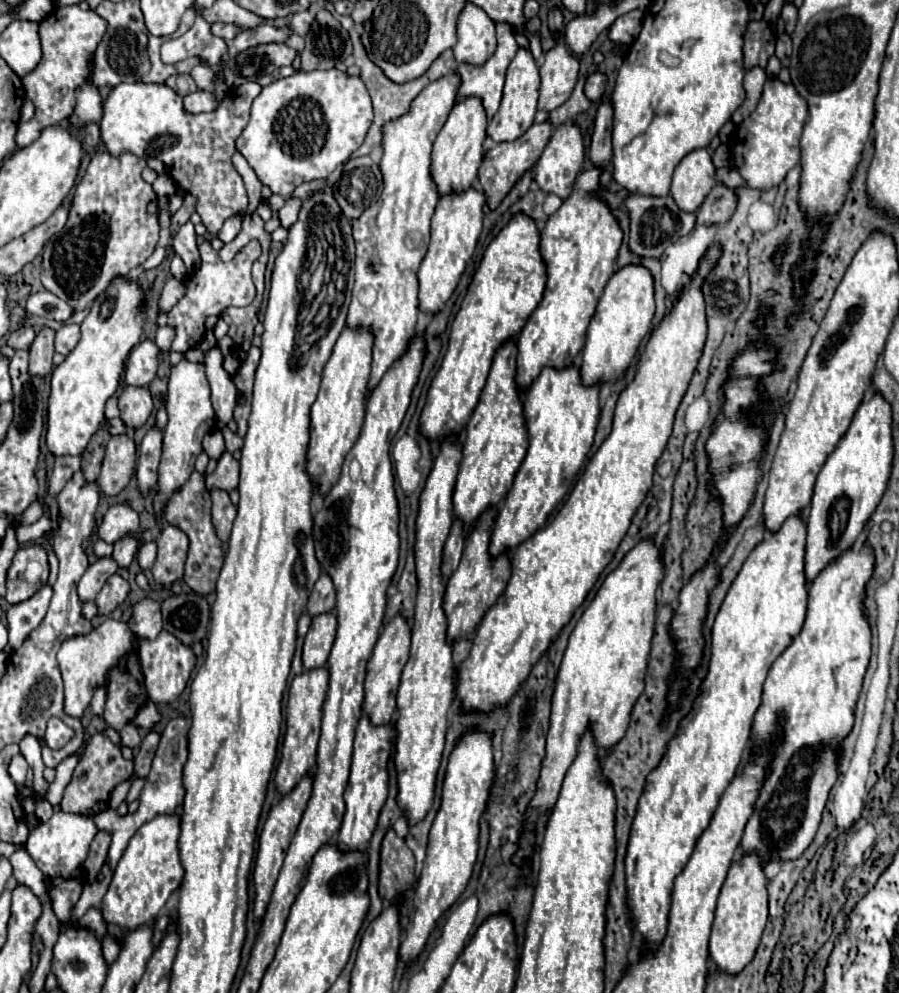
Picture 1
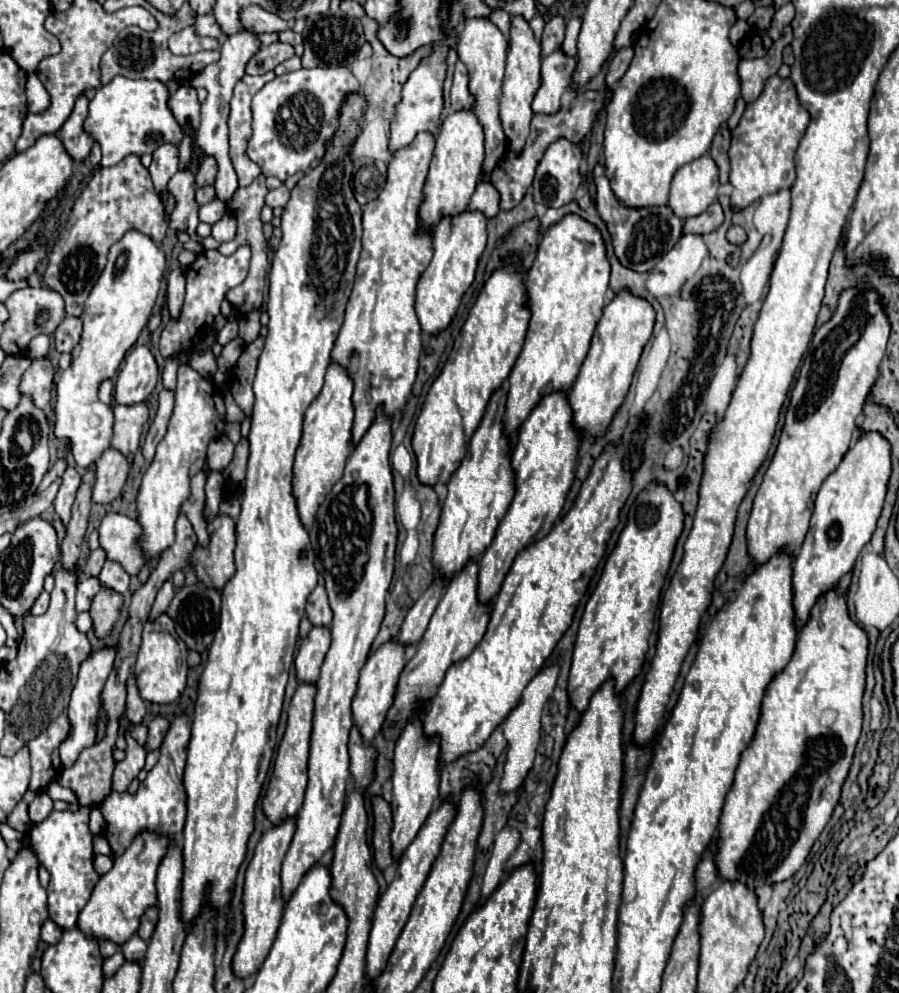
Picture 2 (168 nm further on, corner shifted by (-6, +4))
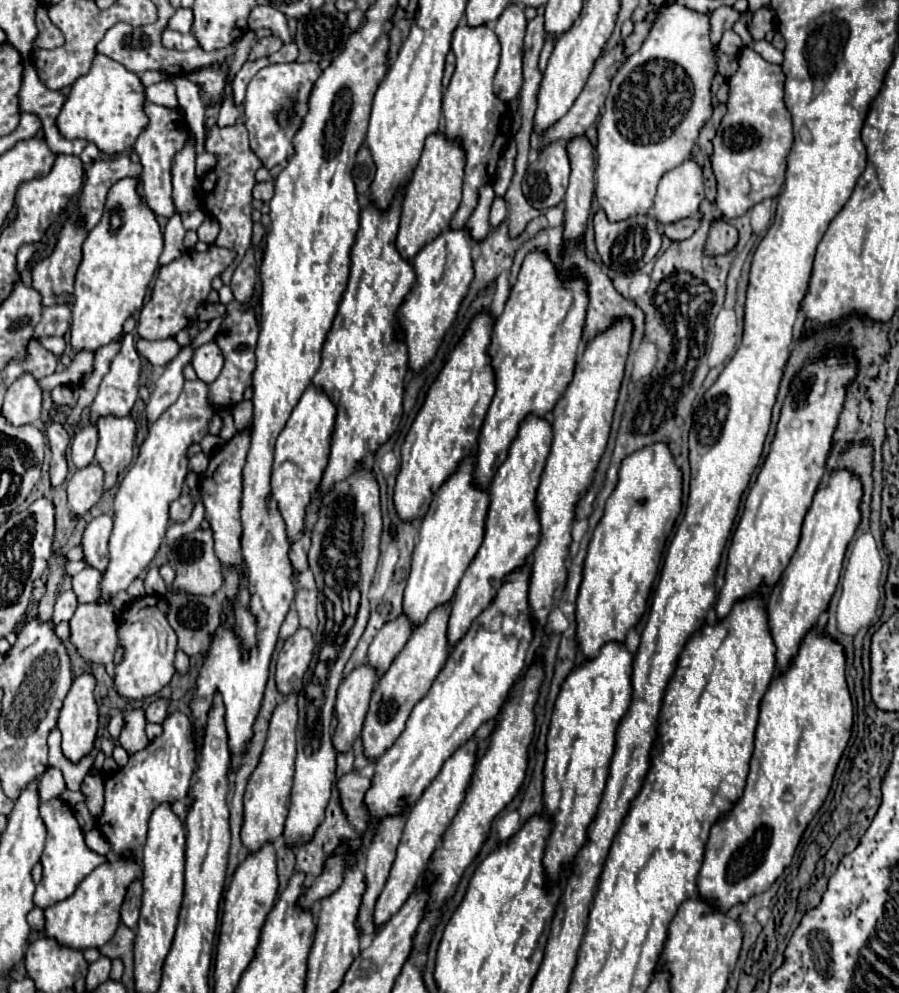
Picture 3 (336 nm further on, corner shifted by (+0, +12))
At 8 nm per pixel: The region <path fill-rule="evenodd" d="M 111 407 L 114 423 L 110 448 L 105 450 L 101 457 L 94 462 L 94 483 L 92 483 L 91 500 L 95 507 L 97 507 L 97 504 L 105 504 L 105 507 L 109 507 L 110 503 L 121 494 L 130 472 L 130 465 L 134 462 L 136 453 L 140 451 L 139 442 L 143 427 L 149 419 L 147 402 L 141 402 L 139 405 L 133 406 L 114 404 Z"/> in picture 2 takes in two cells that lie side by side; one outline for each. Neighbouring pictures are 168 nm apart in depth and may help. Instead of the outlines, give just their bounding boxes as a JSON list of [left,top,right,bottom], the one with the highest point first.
[[110,402,149,465],[91,447,130,507]]

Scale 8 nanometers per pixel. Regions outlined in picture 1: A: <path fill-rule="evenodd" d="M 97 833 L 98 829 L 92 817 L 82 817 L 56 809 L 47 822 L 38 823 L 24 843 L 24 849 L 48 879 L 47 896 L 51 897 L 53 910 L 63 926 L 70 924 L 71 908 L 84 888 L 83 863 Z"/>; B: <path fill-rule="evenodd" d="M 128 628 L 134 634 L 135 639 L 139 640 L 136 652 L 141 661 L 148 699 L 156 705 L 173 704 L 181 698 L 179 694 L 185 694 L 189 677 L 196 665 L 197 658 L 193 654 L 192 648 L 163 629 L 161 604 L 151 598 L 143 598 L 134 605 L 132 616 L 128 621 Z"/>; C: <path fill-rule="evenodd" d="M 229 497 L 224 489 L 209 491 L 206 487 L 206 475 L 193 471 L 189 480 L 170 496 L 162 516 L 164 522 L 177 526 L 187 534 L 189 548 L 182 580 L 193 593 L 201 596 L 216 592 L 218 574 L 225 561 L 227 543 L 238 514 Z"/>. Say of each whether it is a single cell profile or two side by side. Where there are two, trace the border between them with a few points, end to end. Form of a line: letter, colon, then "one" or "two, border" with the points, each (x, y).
A: one
B: two, border (163, 630), (153, 639), (141, 638), (139, 640)
C: two, border (210, 491), (211, 523), (216, 534), (226, 544)

